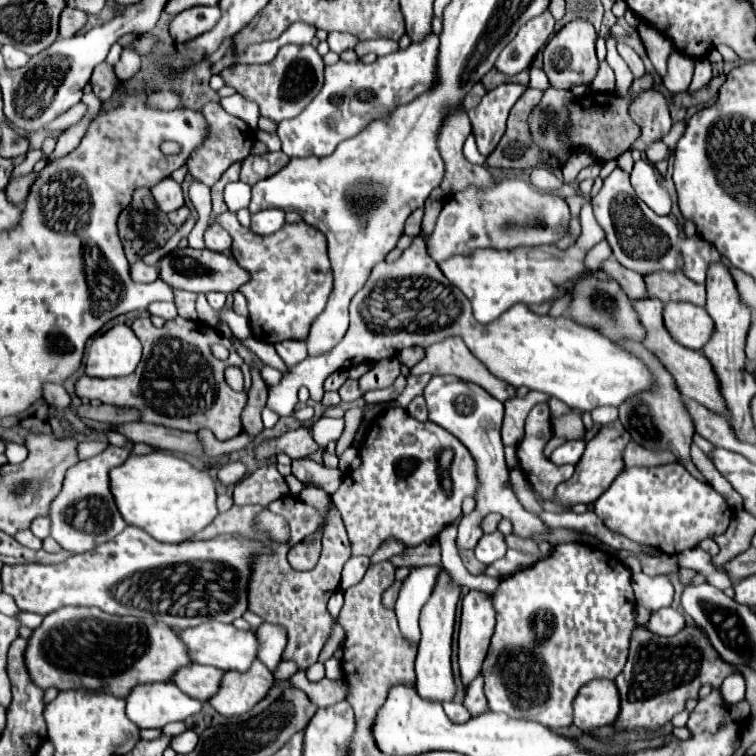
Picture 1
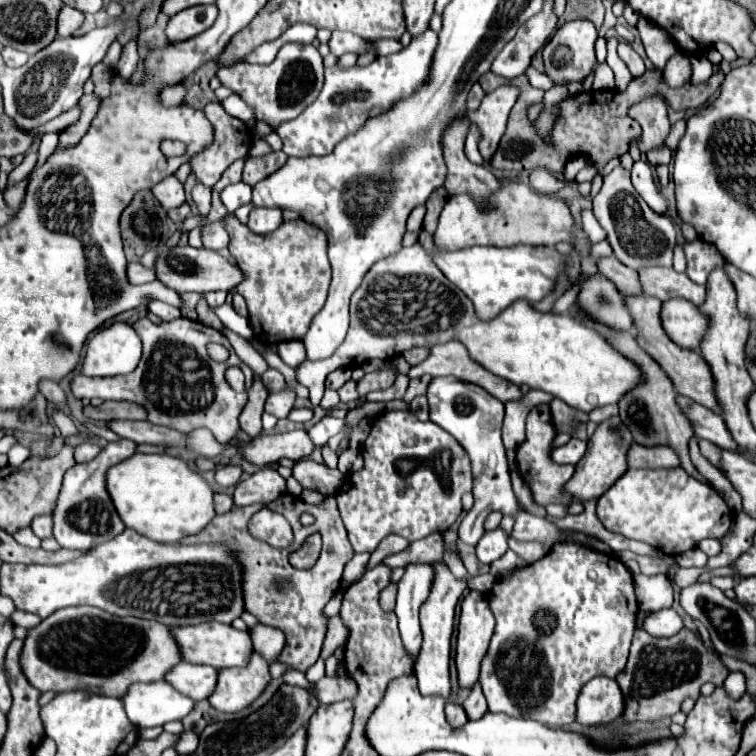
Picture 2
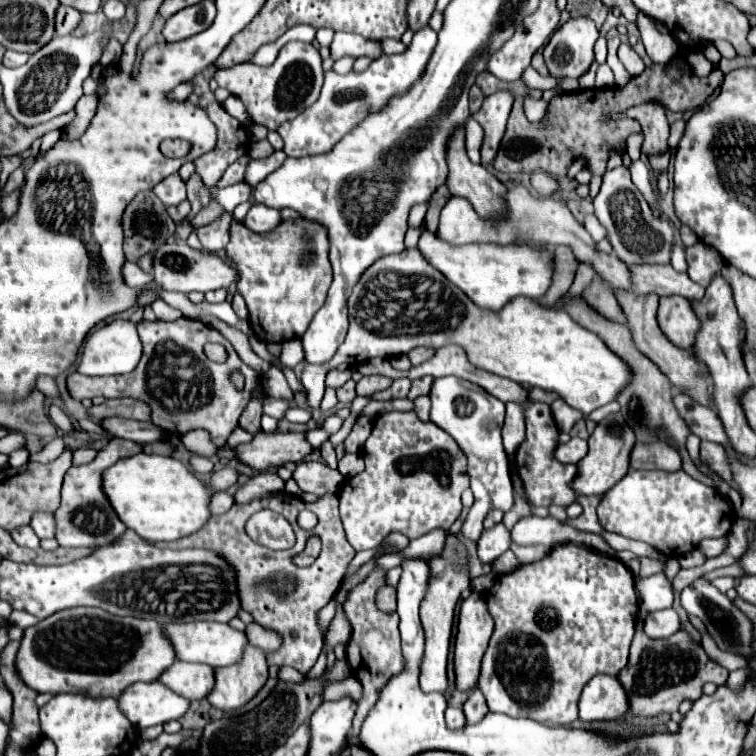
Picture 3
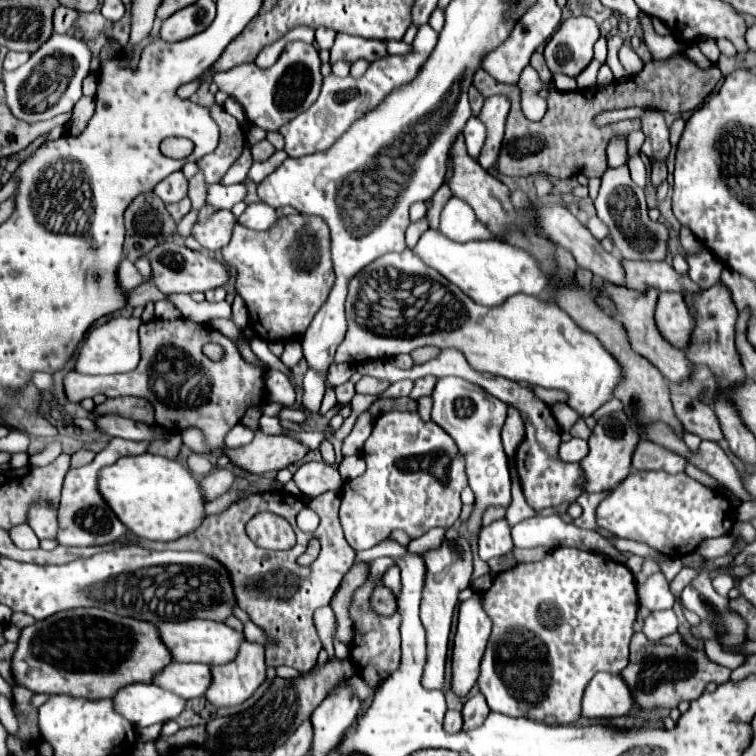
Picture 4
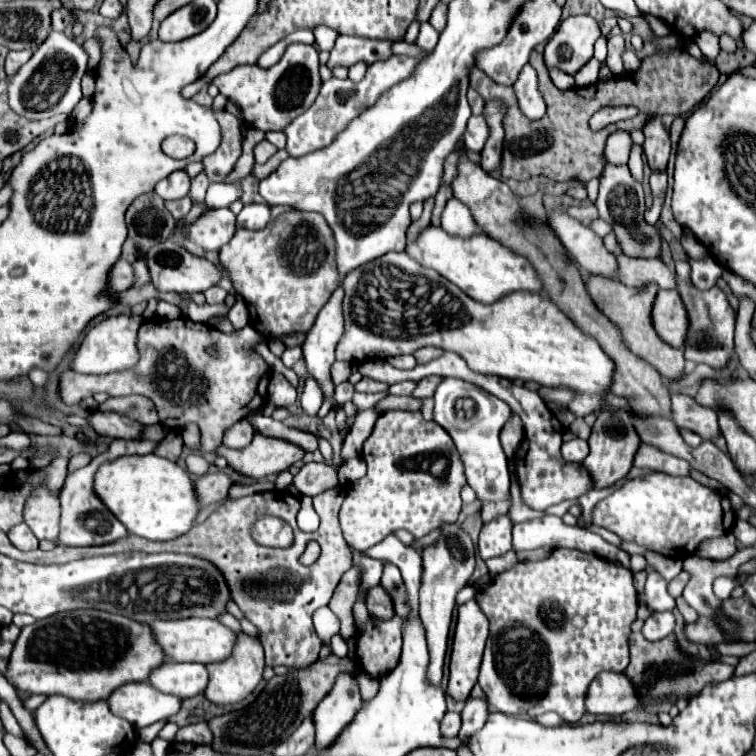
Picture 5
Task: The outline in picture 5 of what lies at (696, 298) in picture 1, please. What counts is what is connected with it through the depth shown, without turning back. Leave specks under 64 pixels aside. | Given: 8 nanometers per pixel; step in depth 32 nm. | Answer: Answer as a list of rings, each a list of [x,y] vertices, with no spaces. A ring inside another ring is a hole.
[[[618,254],[618,272],[624,286],[642,288],[650,282],[656,282],[660,288],[676,288],[676,276],[668,270],[662,260],[640,260],[632,256]]]

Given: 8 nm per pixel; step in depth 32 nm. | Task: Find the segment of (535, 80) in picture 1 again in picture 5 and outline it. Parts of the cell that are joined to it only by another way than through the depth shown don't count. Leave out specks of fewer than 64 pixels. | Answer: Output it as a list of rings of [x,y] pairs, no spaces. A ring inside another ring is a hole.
[[[526,64],[514,82],[514,94],[518,100],[519,107],[529,120],[538,120],[546,112],[546,103],[538,89],[538,78],[536,70]]]

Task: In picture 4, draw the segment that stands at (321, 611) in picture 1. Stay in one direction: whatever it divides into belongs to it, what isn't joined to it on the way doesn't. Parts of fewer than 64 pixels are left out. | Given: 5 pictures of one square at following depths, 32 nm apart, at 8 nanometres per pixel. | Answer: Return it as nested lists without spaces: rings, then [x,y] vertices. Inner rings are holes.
[[[272,490],[272,492],[264,492],[264,494],[252,494],[248,498],[240,498],[236,502],[232,502],[224,512],[220,514],[212,514],[208,518],[204,518],[204,524],[200,524],[200,528],[196,528],[196,532],[190,532],[188,536],[182,536],[180,540],[172,540],[172,542],[148,542],[144,538],[134,538],[134,544],[144,544],[144,548],[154,548],[154,550],[190,550],[190,552],[204,552],[208,556],[212,556],[214,560],[220,560],[224,564],[224,568],[228,568],[228,574],[232,576],[232,586],[236,592],[236,602],[238,606],[248,614],[248,618],[266,634],[266,664],[268,666],[292,666],[298,672],[308,672],[316,660],[318,660],[318,652],[322,650],[322,642],[318,638],[312,614],[316,608],[326,606],[332,598],[332,594],[336,592],[342,576],[350,570],[350,566],[354,564],[354,556],[356,552],[348,546],[348,542],[344,540],[344,532],[338,520],[338,508],[340,508],[340,492],[324,492],[316,498],[312,498],[310,508],[320,516],[320,526],[316,532],[306,534],[296,526],[296,514],[302,510],[302,500],[288,494],[286,490]],[[258,512],[272,512],[282,516],[284,520],[288,520],[296,532],[296,544],[290,550],[266,550],[256,546],[248,534],[246,534],[246,524],[258,514]],[[308,540],[320,540],[322,552],[320,552],[320,560],[316,560],[312,566],[298,566],[296,562],[296,550],[304,550],[304,542]]]

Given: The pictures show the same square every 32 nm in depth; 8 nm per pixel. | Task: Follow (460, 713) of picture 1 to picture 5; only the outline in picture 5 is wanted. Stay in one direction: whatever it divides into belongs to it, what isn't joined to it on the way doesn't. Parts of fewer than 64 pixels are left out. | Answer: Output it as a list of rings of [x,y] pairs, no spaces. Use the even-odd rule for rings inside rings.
[[[446,712],[444,720],[440,722],[440,730],[446,734],[446,736],[456,736],[458,730],[460,730],[460,714],[456,712]]]

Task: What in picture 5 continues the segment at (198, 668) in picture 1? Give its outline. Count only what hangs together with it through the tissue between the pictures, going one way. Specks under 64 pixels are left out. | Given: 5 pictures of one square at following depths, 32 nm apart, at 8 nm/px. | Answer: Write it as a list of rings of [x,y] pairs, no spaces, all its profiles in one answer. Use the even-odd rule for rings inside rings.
[[[164,662],[148,678],[160,692],[176,694],[180,698],[192,698],[204,692],[208,684],[208,672],[204,664],[196,662]]]

